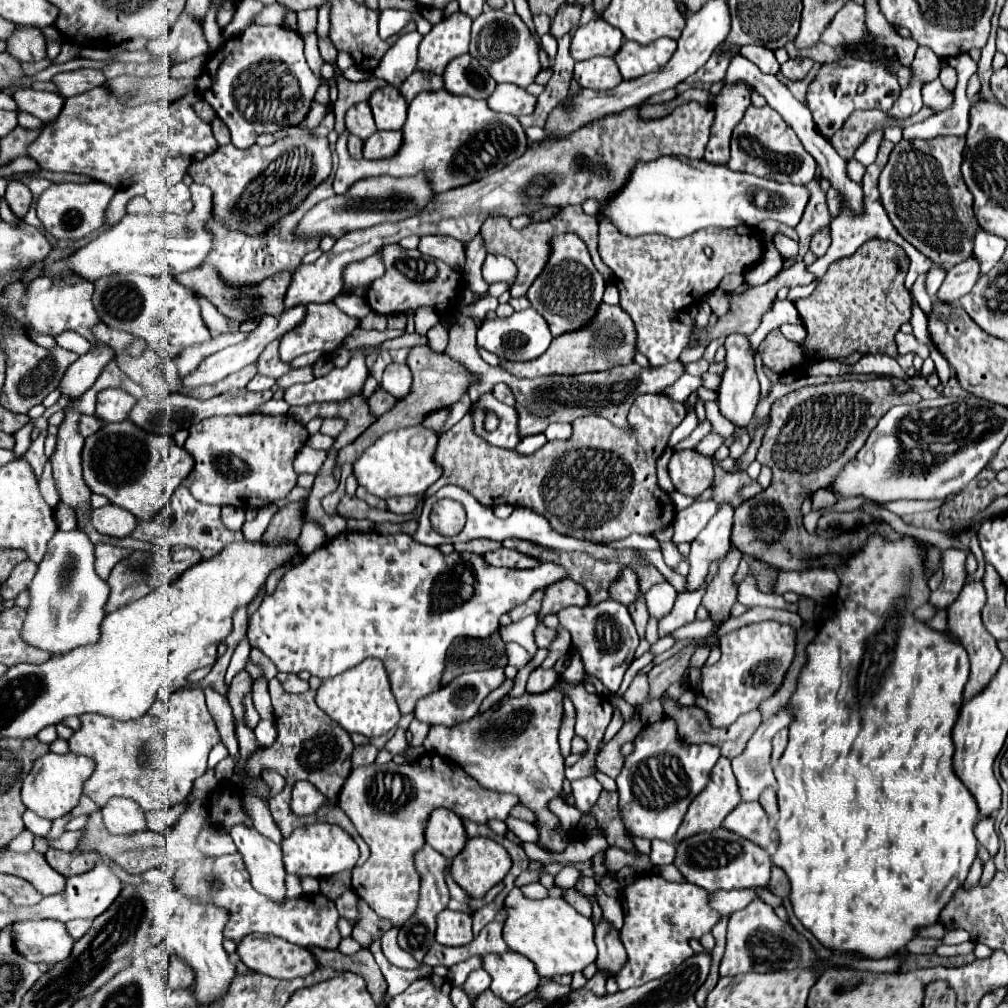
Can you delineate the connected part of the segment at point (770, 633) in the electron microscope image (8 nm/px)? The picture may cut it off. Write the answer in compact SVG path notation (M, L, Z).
M753 622L739 630L725 634L721 640L721 660L709 668L703 668L703 682L699 688L693 688L693 692L697 696L695 706L703 708L707 712L709 720L717 726L727 726L727 724L735 722L737 716L755 710L761 700L769 698L779 688L783 674L787 672L787 668L793 660L793 652L795 652L795 630L781 622Z

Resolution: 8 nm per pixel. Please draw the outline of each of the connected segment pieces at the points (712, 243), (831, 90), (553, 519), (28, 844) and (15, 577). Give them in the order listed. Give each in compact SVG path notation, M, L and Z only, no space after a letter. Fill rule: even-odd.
M609 220L599 222L599 254L603 262L613 270L615 282L621 294L621 308L627 310L629 316L633 316L635 326L637 326L637 350L645 354L651 362L651 366L661 366L667 362L675 362L683 348L689 342L691 336L691 326L679 324L675 320L675 314L689 306L689 304L699 304L705 294L715 290L725 274L743 274L749 266L757 264L763 256L763 238L759 236L757 228L747 228L747 226L737 226L737 228L707 228L707 230L697 230L691 236L671 240L667 236L641 236L641 238L627 238L623 236ZM705 248L713 250L713 256L709 258L705 254Z
M869 34L869 42L863 48L855 48L855 50L839 48L837 62L821 64L817 76L813 78L813 82L807 88L807 108L813 114L817 130L825 138L831 138L855 110L873 110L873 108L889 110L895 104L895 100L899 98L899 92L901 92L901 86L897 82L897 74L891 70L891 62L889 60L867 62L861 58L863 54L873 54L877 58L883 58L885 52L887 52L887 48L879 46L877 38L873 34ZM859 84L865 84L865 92L861 96L857 96L857 92L855 92Z
M665 394L637 396L629 410L629 424L633 432L609 428L609 420L601 416L577 418L571 426L571 438L551 440L531 456L515 450L497 448L483 440L473 430L473 414L467 412L461 422L439 436L435 460L443 466L443 476L423 494L419 508L411 514L393 514L379 510L345 494L337 506L337 514L351 518L367 518L379 522L407 522L417 520L423 500L433 496L441 486L457 484L465 488L475 500L495 508L505 502L511 506L531 508L551 522L555 530L565 536L575 536L591 542L617 542L631 534L651 536L673 524L675 506L669 494L657 484L655 462L667 448L671 432L683 422L685 406L673 402Z
M25 829L17 838L13 839L8 845L15 852L28 852L33 848L34 835Z
M25 560L21 562L11 574L9 578L1 584L1 596L3 600L9 600L9 598L15 598L21 590L27 590L33 576L37 572L37 564L31 562L31 560Z

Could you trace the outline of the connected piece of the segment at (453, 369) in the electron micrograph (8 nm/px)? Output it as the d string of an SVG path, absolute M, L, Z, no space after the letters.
M415 346L411 348L411 354L407 358L407 364L413 372L413 384L411 384L411 392L407 398L403 398L401 402L395 404L395 408L391 408L387 414L383 414L379 420L375 420L375 424L371 424L363 436L359 436L355 442L347 444L345 448L341 448L337 452L337 462L333 468L333 478L339 482L341 476L341 466L345 462L355 462L379 436L391 432L391 430L401 430L401 428L409 428L409 426L417 426L423 416L427 412L433 412L435 408L443 408L443 406L451 406L455 404L459 398L463 398L471 384L477 380L477 376L471 376L471 372L467 372L465 364L459 360L453 360L449 354L445 352L437 352L431 346Z

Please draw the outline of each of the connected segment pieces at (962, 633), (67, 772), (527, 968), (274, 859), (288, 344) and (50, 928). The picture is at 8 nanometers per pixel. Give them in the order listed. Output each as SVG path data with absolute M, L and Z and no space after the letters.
M973 580L963 586L963 590L959 592L959 598L949 606L947 632L961 640L961 644L967 648L969 662L971 662L971 674L969 674L969 682L965 686L965 700L975 696L983 688L983 684L987 684L987 680L991 680L991 676L997 672L997 668L1003 660L1003 654L997 648L997 640L991 636L991 632L985 628L985 624L981 620L981 610L985 606L985 602L987 602L987 594L985 594L983 582Z
M47 752L35 760L29 776L23 780L21 800L29 810L33 810L35 814L39 814L47 820L61 818L63 814L69 814L77 806L79 796L81 796L81 786L91 776L91 772L93 772L91 758L83 758L83 756L77 756L71 752L63 754L63 756Z
M515 952L505 954L485 954L483 968L491 974L491 990L495 996L513 1004L529 992L537 990L541 976L535 972L535 964Z
M235 824L231 838L243 856L255 890L273 900L283 900L287 872L281 860L281 846L247 824Z
M325 302L325 304L309 304L307 306L307 314L303 318L303 322L293 328L291 332L287 332L281 338L281 346L279 346L279 354L283 362L291 362L293 358L313 352L313 350L321 350L323 354L333 354L337 348L341 348L343 340L359 326L359 320L341 312L333 302Z
M15 922L15 948L31 962L45 962L51 966L65 962L73 950L73 944L75 938L67 932L63 922Z

